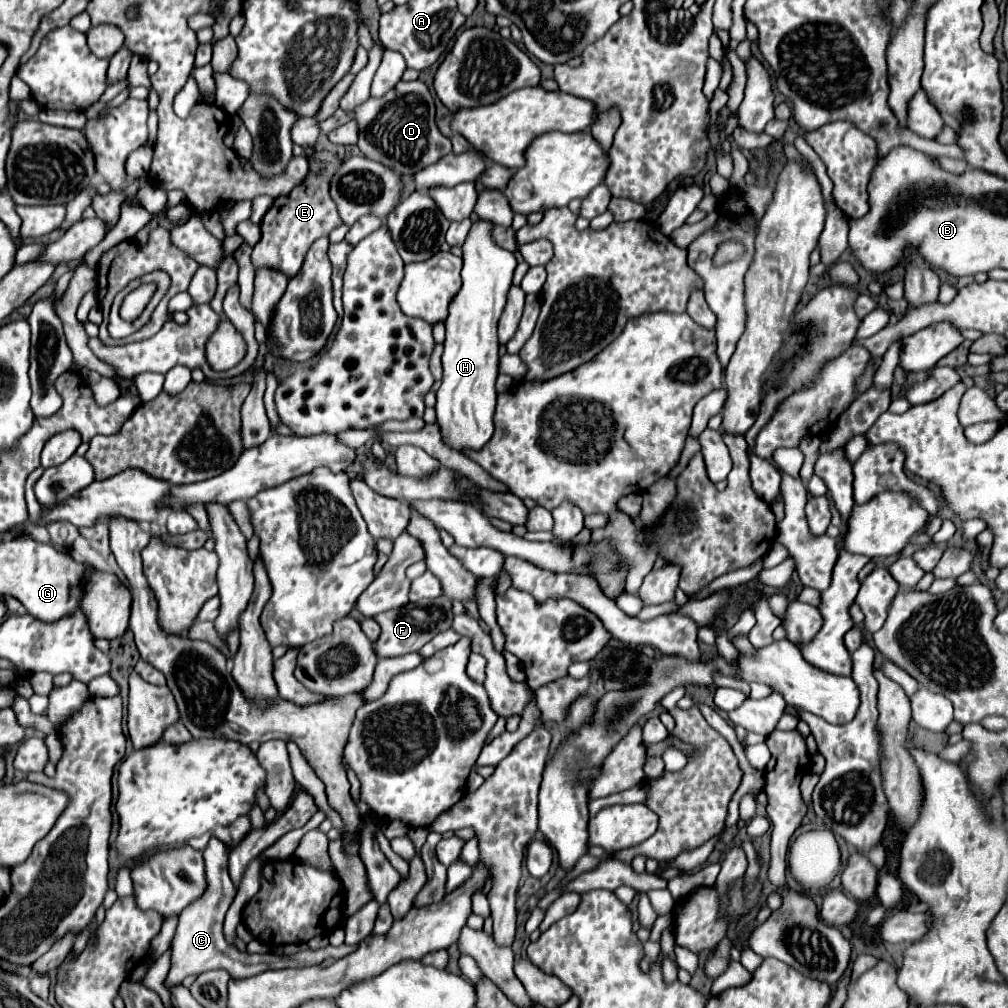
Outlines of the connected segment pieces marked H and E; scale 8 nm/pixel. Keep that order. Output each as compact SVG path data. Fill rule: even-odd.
M480 219L472 225L466 243L462 245L462 287L450 301L446 317L446 341L442 355L444 377L436 393L436 421L442 429L444 441L458 451L468 447L482 449L494 433L494 383L498 377L500 359L496 327L512 287L516 257L494 241L492 227L494 223L486 219Z
M314 151L312 157L322 163L322 171L320 173L308 171L304 181L298 183L288 195L274 199L272 207L264 215L260 225L262 239L252 251L254 267L262 267L262 265L274 267L284 271L288 277L294 277L300 271L312 243L320 237L328 237L336 227L342 225L342 219L336 213L336 205L330 197L330 187L328 187L334 173L342 167L342 159L332 151ZM330 211L334 211L334 215L330 215Z

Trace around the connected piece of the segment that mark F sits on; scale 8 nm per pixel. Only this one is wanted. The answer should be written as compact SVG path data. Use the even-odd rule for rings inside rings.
M438 597L436 601L418 601L418 603L408 603L398 609L384 611L376 615L374 619L378 621L382 633L374 643L374 651L380 659L386 657L402 657L406 653L420 651L436 633L446 631L452 625L452 605L448 597Z

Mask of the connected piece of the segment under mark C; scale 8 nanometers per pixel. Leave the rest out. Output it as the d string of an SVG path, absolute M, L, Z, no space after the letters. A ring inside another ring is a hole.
M216 837L210 839L206 851L204 851L204 861L206 861L206 879L208 879L208 889L204 893L204 897L200 897L200 901L194 901L188 909L184 909L184 913L178 919L178 927L176 927L176 935L172 939L172 957L170 957L170 971L168 977L164 981L164 985L168 989L176 987L182 983L184 977L192 975L192 973L204 973L210 969L226 969L232 977L252 977L258 973L264 973L268 969L286 969L286 967L310 967L310 965L320 965L324 959L334 957L346 957L348 953L352 953L352 949L356 947L348 947L348 945L340 945L340 947L324 947L318 951L300 951L294 955L250 955L250 953L242 953L236 947L230 947L224 941L222 935L222 923L224 923L224 915L236 895L236 889L228 877L228 849L224 847L224 843L220 843Z

